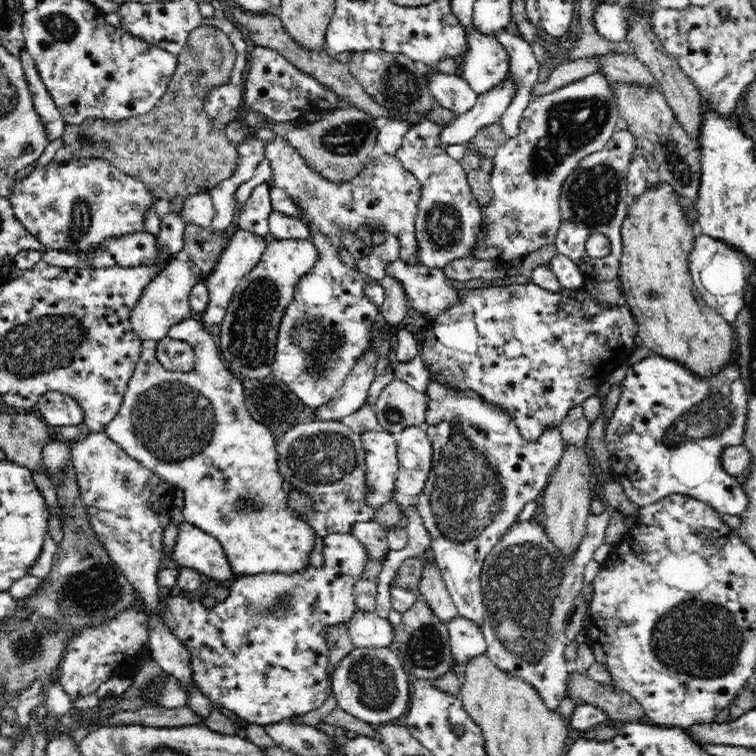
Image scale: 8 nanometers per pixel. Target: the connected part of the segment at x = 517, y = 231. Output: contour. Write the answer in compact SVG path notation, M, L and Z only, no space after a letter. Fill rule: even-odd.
M598 72L571 81L570 84L533 98L529 102L520 118L518 134L507 137L502 146L493 150L493 169L489 180L493 195L487 205L480 205L486 238L482 247L478 247L474 252L474 259L505 266L514 259L524 260L527 255L543 246L555 244L558 230L562 225L559 200L563 182L585 156L602 150L614 134L619 112L617 97L612 95L612 84L608 77Z

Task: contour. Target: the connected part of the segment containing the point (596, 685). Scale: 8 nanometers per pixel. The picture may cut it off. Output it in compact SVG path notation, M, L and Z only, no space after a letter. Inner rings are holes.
M585 672L569 674L566 692L574 700L581 698L585 703L604 710L610 722L646 721L644 708L630 693L618 691L612 683L596 682Z

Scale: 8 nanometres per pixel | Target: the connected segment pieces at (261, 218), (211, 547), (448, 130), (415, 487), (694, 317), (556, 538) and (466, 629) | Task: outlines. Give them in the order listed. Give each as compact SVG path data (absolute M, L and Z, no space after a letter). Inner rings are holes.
M268 183L255 186L236 216L238 228L248 230L262 238L270 232L268 217L273 208L269 198L269 187Z
M186 521L177 526L172 560L178 567L193 568L223 585L234 576L225 549L221 547L217 537Z
M509 74L501 86L496 86L487 93L477 94L477 102L468 112L456 115L444 125L438 136L438 143L446 148L449 144L466 145L471 142L481 128L498 123L514 94L516 87Z
M414 425L394 437L397 442L399 471L395 480L398 494L418 496L425 487L433 464L433 444L423 425Z
M658 182L652 188L647 188L640 196L637 196L634 200L630 200L628 207L628 214L623 220L622 224L622 245L623 252L619 265L620 276L620 288L622 289L622 295L624 301L633 310L634 320L637 320L639 341L646 348L649 348L651 352L658 353L666 357L668 360L674 360L679 364L682 364L684 368L688 368L691 372L695 373L695 376L699 376L699 379L710 378L710 376L716 376L718 372L722 372L726 368L726 364L730 364L730 358L732 358L732 340L734 340L734 332L732 332L732 326L730 323L714 308L711 308L701 298L697 289L694 287L693 278L689 272L689 255L693 250L695 239L697 238L698 230L691 224L690 219L686 219L686 213L682 209L680 204L679 194L674 192L674 187L668 183Z
M574 445L564 447L555 473L550 476L548 486L544 489L541 504L546 515L544 531L550 537L550 542L556 546L556 550L562 551L564 558L573 557L573 552L577 551L587 531L587 520L591 515L592 502L588 480L590 480L590 464L586 448L582 449Z
M458 615L447 623L450 635L450 655L455 660L453 666L462 666L470 659L484 655L486 652L485 636L478 623Z

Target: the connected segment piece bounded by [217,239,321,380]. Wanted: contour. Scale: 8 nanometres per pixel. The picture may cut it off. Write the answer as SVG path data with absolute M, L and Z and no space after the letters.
M276 239L266 246L255 268L242 277L220 324L220 357L227 368L243 379L264 379L272 375L275 344L282 315L292 302L297 282L314 270L321 254L310 240Z

